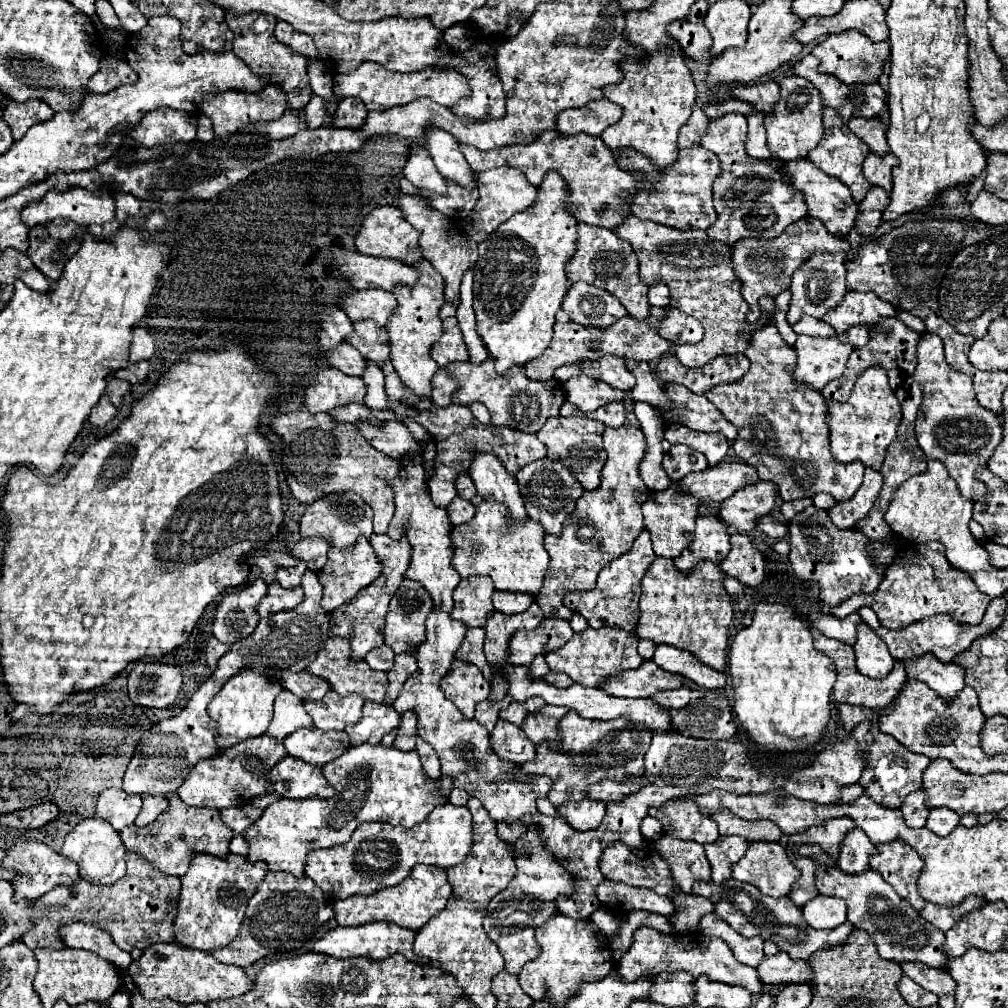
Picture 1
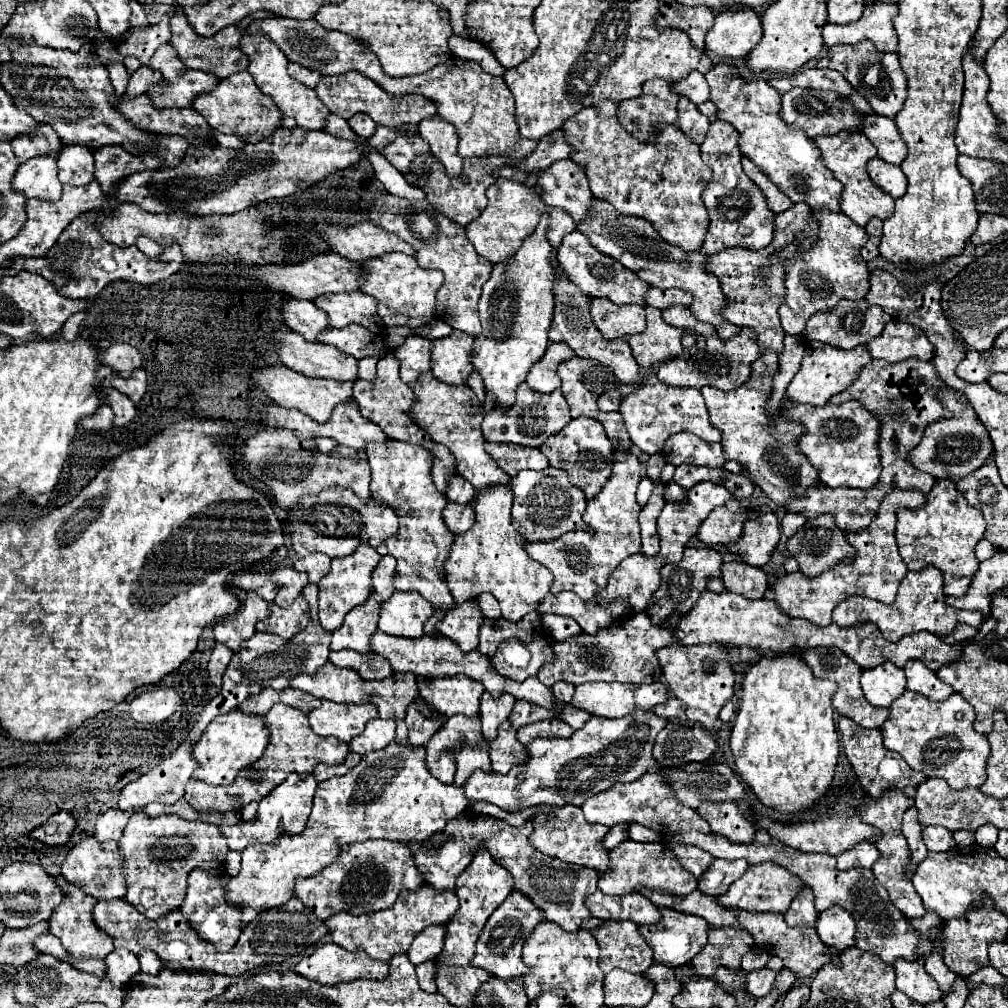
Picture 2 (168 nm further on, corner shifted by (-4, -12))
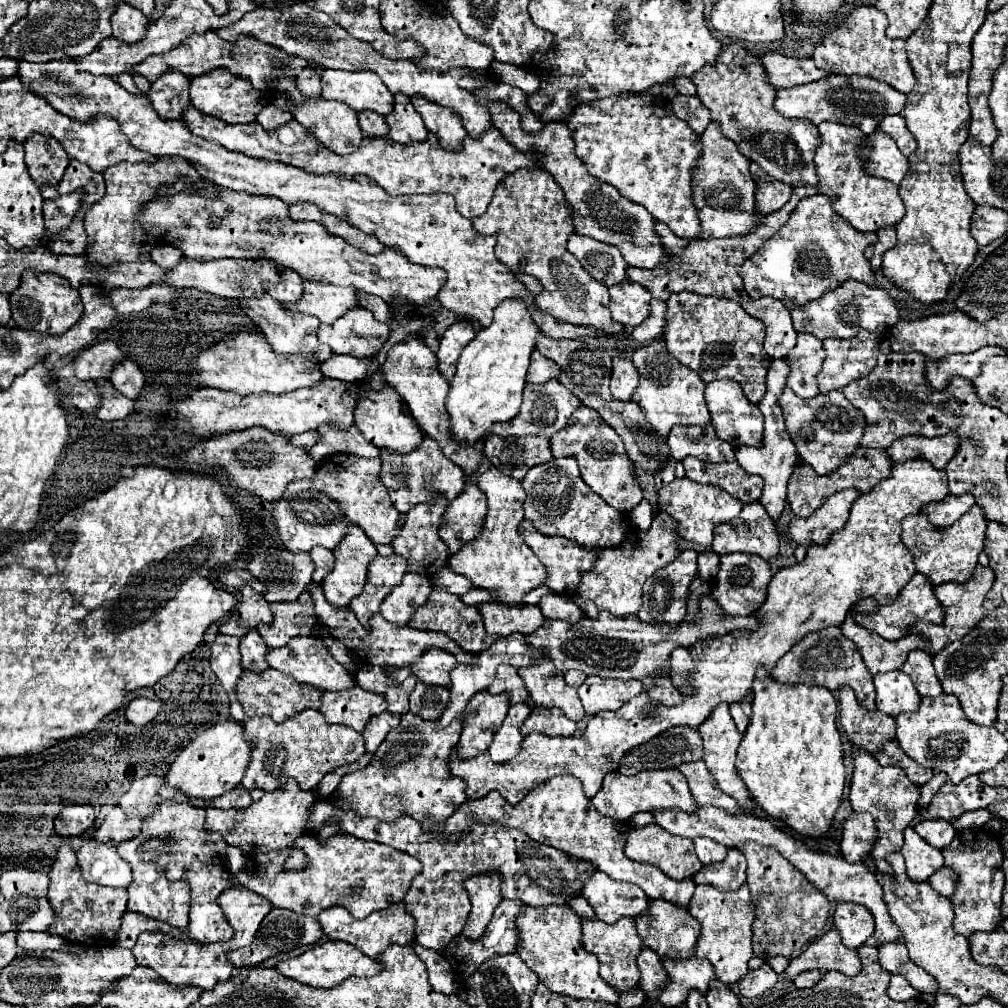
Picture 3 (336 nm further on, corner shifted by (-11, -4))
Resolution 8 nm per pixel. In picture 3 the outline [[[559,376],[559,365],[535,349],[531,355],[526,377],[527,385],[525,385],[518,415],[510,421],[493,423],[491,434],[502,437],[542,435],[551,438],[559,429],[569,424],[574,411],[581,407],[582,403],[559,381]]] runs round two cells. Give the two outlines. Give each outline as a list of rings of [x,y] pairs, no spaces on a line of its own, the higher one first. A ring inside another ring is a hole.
[[[535,349],[532,352],[530,366],[528,368],[526,381],[531,385],[543,385],[548,381],[559,379],[559,365],[552,359],[542,355],[541,351]]]
[[[559,379],[548,381],[543,385],[527,384],[518,415],[510,421],[493,423],[491,434],[502,437],[542,435],[551,438],[559,429],[563,429],[566,424],[569,424],[574,411],[581,406],[580,399],[571,393]]]

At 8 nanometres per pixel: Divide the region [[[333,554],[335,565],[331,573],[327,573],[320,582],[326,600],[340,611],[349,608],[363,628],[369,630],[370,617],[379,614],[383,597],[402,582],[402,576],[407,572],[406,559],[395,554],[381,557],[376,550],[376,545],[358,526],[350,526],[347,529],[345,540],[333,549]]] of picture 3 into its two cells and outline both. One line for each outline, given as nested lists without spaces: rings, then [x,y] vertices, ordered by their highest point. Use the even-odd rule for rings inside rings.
[[[350,526],[347,529],[345,540],[342,540],[341,544],[336,549],[333,549],[333,554],[335,565],[331,573],[326,574],[320,585],[328,603],[335,609],[345,611],[354,597],[358,597],[365,588],[368,566],[378,555],[378,551],[376,550],[376,545],[372,543],[370,537],[367,537],[365,531],[359,529],[358,526]]]
[[[378,554],[370,563],[365,588],[348,605],[363,628],[369,630],[370,617],[379,614],[383,597],[400,585],[406,568],[406,559],[395,554],[389,557]]]

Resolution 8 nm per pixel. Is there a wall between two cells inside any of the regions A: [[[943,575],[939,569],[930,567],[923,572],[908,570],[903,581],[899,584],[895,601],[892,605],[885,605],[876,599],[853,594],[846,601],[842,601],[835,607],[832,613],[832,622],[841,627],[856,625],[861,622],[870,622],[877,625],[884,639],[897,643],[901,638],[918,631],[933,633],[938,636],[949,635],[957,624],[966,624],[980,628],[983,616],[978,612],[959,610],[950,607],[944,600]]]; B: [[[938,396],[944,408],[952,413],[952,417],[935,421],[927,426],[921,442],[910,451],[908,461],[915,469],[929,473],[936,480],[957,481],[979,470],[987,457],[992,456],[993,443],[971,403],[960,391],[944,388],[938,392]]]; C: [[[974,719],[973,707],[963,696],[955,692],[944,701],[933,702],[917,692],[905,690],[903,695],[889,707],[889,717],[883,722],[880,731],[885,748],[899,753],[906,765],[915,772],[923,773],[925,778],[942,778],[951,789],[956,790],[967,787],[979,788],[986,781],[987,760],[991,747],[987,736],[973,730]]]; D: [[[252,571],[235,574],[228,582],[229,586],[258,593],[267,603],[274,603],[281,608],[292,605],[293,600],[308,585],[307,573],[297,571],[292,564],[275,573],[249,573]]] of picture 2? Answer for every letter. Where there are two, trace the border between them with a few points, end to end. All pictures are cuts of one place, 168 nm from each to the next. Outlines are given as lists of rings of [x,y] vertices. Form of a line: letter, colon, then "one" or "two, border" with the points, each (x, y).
A: one
B: one
C: one
D: two, border (270, 573), (270, 578), (277, 590), (272, 602)

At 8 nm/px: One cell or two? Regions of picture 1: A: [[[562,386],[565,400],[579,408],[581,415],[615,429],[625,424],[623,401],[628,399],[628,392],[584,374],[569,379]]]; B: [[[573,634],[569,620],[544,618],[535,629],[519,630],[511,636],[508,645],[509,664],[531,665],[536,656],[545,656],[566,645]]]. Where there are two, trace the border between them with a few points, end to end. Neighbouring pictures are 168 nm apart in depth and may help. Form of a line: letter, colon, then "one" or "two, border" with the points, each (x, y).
A: two, border (622, 402), (608, 402), (594, 410), (590, 410), (585, 415)
B: one

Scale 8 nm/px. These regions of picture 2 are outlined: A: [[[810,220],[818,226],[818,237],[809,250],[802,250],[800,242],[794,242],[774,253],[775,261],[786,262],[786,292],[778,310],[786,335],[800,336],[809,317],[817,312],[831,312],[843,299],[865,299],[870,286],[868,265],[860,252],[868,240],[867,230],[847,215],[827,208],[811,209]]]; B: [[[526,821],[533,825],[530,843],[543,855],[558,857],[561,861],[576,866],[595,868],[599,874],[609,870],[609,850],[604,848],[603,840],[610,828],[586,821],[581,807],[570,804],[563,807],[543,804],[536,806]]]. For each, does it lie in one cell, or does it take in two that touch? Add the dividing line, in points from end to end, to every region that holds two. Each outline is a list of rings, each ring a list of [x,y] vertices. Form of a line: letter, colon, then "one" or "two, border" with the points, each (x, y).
A: one
B: one

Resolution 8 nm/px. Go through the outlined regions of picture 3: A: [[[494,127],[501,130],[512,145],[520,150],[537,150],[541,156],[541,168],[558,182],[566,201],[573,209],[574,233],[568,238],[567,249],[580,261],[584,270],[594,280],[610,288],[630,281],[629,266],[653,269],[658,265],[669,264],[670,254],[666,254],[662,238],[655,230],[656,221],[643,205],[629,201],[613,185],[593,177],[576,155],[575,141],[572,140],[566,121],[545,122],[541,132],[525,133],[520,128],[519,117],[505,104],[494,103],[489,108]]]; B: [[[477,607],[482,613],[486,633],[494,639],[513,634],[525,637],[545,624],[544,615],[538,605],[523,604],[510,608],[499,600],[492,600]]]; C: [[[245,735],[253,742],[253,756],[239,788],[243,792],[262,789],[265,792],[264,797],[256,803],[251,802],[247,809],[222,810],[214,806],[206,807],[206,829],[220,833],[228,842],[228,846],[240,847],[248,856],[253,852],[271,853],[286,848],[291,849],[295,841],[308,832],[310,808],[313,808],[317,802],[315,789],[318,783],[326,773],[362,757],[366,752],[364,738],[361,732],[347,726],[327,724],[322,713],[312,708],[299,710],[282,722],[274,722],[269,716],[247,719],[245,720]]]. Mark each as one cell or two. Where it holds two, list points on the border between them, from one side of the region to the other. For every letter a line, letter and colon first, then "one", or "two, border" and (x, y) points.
A: two, border (574, 232), (579, 232), (615, 246), (629, 265)
B: one
C: two, border (314, 791), (301, 788), (290, 777), (283, 784), (265, 792)

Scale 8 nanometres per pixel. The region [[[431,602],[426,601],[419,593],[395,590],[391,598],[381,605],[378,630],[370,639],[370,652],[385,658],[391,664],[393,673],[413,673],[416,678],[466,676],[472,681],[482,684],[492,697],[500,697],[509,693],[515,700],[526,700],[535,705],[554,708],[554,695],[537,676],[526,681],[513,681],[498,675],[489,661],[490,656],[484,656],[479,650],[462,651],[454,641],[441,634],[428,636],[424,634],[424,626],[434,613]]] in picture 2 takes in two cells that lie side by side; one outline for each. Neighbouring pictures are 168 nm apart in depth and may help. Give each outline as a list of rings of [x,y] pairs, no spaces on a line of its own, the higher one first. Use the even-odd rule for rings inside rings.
[[[395,590],[381,605],[378,630],[396,637],[418,639],[424,635],[425,623],[434,610],[431,602],[419,593]]]
[[[377,630],[370,639],[370,652],[384,657],[391,664],[393,673],[411,672],[416,678],[462,675],[482,684],[484,689],[491,693],[492,697],[500,697],[503,693],[509,693],[512,697],[515,697],[515,700],[526,700],[535,705],[554,708],[554,695],[552,695],[551,689],[543,685],[537,676],[517,682],[498,675],[491,666],[490,656],[484,656],[479,650],[462,651],[454,641],[451,641],[448,637],[443,637],[441,634],[434,636],[424,634],[418,639],[410,639],[385,634],[381,630]]]

